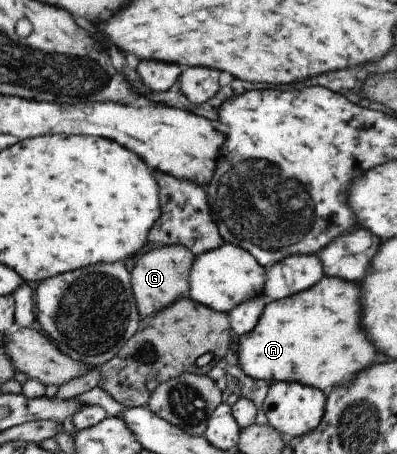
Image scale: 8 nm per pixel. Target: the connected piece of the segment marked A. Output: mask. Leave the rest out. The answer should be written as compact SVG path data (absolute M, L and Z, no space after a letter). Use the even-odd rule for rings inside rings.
M323 276L318 283L284 299L267 301L259 320L238 342L238 365L246 375L274 383L287 381L319 389L324 396L335 386L347 388L357 372L365 370L377 356L373 344L365 338L361 324L357 284Z

